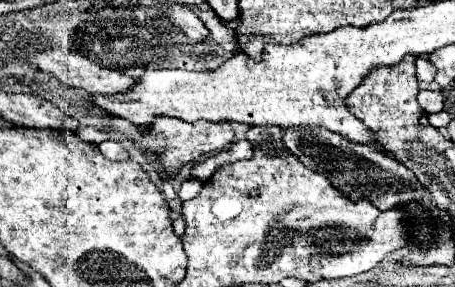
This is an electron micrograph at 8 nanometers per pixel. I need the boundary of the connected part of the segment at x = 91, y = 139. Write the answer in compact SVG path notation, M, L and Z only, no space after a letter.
M80 125L78 127L78 137L80 139L84 139L84 141L88 141L88 143L102 143L104 139L108 139L108 133L104 133L104 131L98 131L96 127L84 127L84 125Z

